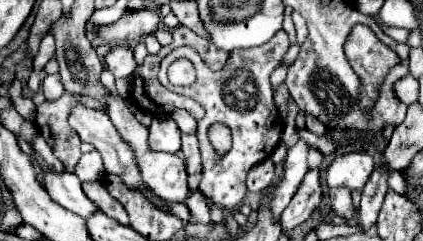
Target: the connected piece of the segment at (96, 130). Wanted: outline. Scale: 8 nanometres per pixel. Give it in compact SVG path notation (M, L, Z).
M77 104L77 106L73 106L73 110L71 110L71 114L69 114L69 126L79 134L79 138L81 138L83 142L93 144L93 146L101 152L103 164L105 164L105 170L107 170L107 172L121 176L121 180L123 180L129 188L133 188L133 190L145 188L145 184L143 184L143 180L141 180L141 174L139 174L139 168L137 168L137 162L135 162L135 156L133 156L133 152L129 150L129 146L121 140L121 136L117 134L117 130L115 130L115 126L111 124L107 112L103 112L103 110L93 110L93 108L87 108L87 106Z

